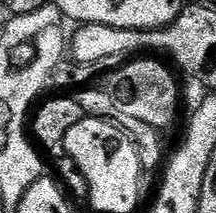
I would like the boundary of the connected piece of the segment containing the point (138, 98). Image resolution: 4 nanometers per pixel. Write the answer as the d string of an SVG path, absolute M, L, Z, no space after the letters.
M138 58L123 63L120 68L110 70L95 78L92 88L114 100L116 111L145 121L151 127L166 130L178 112L180 92L178 82L169 68L156 60Z

